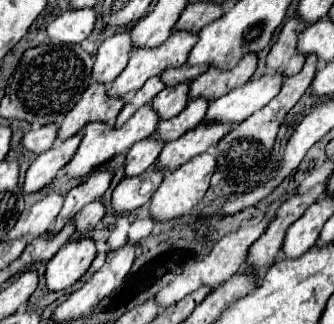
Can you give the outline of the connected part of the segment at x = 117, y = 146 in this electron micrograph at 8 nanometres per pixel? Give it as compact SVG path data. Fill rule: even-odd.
M144 104L142 108L138 108L138 110L132 114L132 118L130 118L124 126L120 126L120 128L116 128L114 124L88 122L88 124L84 126L84 138L82 138L80 148L76 150L74 158L66 164L66 174L68 174L70 178L80 178L80 176L86 176L90 170L94 170L96 166L104 164L104 162L106 162L106 160L110 160L114 154L128 152L132 144L136 144L138 140L148 138L148 136L156 130L158 122L160 122L160 118L158 118L156 110L152 108L152 104Z

